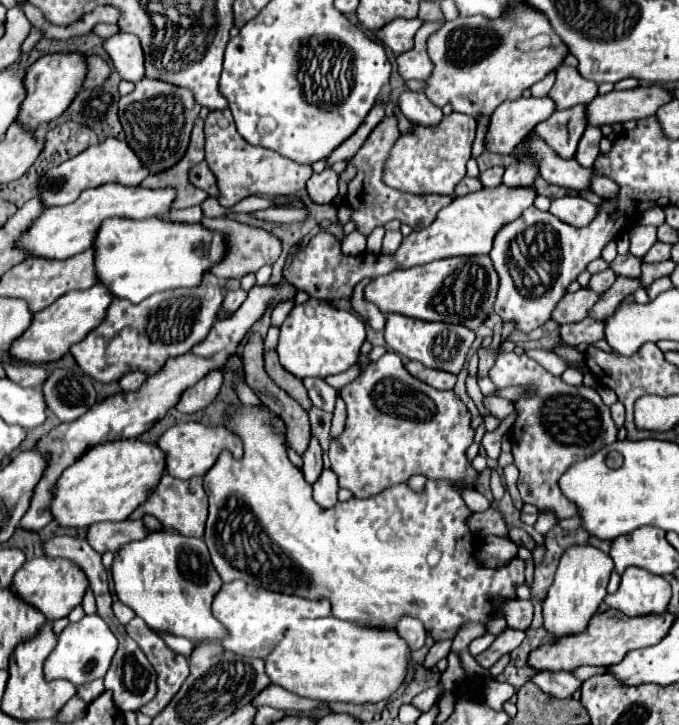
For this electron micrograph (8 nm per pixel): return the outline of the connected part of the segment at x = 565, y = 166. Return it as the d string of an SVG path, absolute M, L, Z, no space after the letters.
M531 134L529 148L533 156L539 160L541 176L555 186L571 188L571 190L587 190L591 180L597 176L593 168L583 168L577 160L563 160L559 158L537 134Z

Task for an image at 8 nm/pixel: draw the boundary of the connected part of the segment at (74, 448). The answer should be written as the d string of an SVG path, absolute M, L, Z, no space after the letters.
M279 284L279 286L253 286L247 294L247 300L241 304L237 312L233 312L229 318L217 320L213 324L213 330L205 338L205 342L193 346L189 354L183 354L181 358L171 358L157 374L149 376L147 382L137 392L121 392L115 396L105 398L103 402L97 402L91 406L81 418L69 424L55 426L49 434L45 434L37 444L35 450L47 456L47 468L41 476L41 482L37 484L37 490L33 490L33 498L29 504L29 510L19 522L19 528L39 532L43 530L51 520L53 514L49 514L49 502L53 502L53 490L57 488L57 480L61 478L61 472L69 468L77 458L81 458L91 446L107 442L107 440L123 440L123 438L137 438L139 434L147 432L159 418L167 414L169 408L173 408L179 402L179 394L193 386L197 380L201 380L211 370L221 370L227 358L237 350L243 336L249 332L249 328L261 318L265 308L271 300L287 300L295 296L295 288L291 284Z

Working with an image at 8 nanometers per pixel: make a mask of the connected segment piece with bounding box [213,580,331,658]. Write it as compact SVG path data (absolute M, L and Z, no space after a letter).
M241 580L223 584L221 590L217 592L217 598L213 600L213 616L219 618L219 622L229 630L229 636L221 642L221 646L225 650L251 658L267 658L277 646L277 642L281 642L281 636L285 636L285 630L291 622L303 618L321 618L329 614L331 606L325 600L317 602L309 598L277 594L265 588L249 586L247 582Z

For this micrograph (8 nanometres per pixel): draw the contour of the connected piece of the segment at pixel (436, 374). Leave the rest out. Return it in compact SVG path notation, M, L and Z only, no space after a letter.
M407 362L405 368L415 378L419 378L419 380L423 380L429 386L439 388L439 390L451 390L455 386L455 382L457 382L457 376L455 374L445 374L441 370L429 370L429 368L421 366L421 362Z

